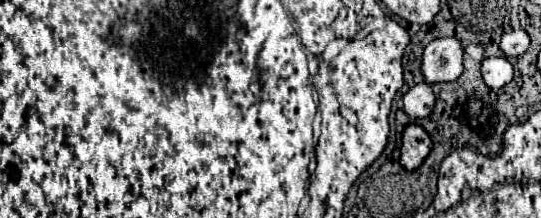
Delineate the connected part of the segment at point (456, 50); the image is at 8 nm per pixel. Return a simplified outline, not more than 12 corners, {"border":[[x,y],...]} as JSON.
{"border":[[453,37],[431,41],[421,55],[429,85],[463,73],[463,45]]}

